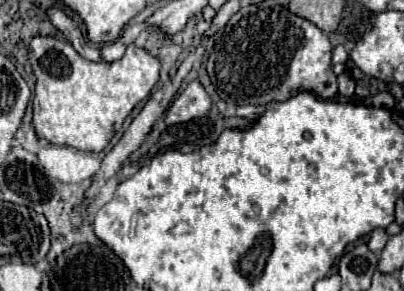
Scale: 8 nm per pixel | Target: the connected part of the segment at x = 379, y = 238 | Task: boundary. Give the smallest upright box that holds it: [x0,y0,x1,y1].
[367,228,388,252]

